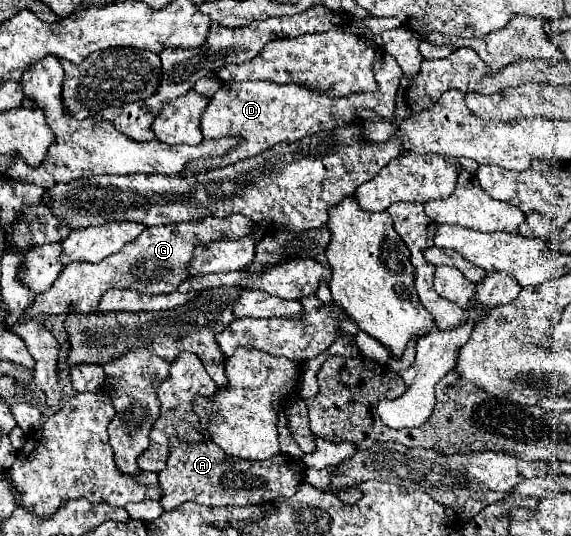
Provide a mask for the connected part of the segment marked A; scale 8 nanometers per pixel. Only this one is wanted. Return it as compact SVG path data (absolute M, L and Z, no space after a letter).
M178 437L170 439L170 457L166 467L158 473L164 497L160 501L162 509L176 509L184 501L194 501L210 507L224 505L258 505L266 501L276 501L282 497L292 497L298 485L304 481L306 465L302 459L290 459L286 455L274 455L266 461L224 461L224 451L208 443L182 445Z

